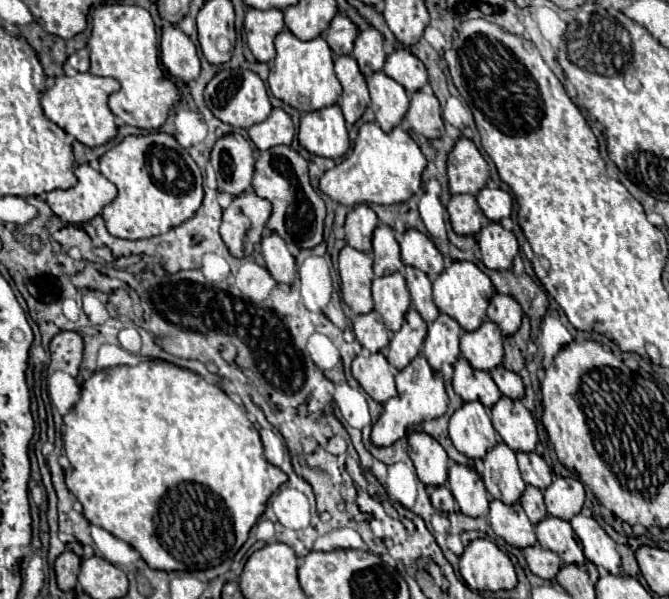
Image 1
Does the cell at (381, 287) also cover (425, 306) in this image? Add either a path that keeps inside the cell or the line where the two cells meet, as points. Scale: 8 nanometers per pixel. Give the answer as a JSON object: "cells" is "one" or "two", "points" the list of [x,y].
{"cells":"two","points":[[402,272],[403,275],[405,275],[406,284],[408,290],[410,291],[412,306]]}

